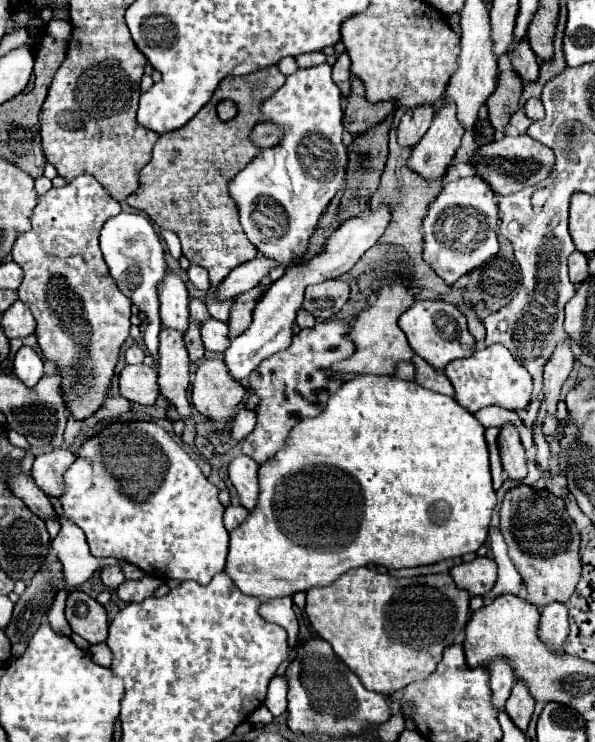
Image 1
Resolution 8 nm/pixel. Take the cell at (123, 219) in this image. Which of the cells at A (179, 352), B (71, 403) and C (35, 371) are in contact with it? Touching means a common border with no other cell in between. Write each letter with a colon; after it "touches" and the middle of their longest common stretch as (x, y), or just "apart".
A: touches (158, 343)
B: touches (106, 263)
C: apart

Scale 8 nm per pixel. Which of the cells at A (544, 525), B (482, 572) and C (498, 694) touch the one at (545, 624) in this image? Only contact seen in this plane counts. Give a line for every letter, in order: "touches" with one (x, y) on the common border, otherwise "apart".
A: touches (553, 602)
B: apart
C: apart

